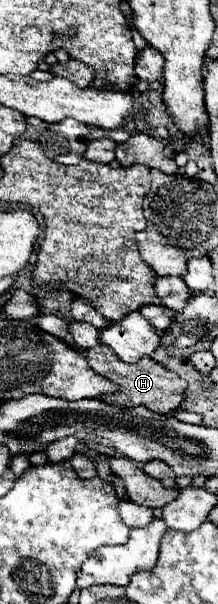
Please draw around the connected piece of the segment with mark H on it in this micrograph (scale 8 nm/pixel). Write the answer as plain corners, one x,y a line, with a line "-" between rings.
96,345
96,347
92,347
92,351
86,351
86,359
90,359
90,367
98,375
102,375
102,377
106,377
110,381
116,381
120,385
120,393
104,395
106,403
116,405
116,407
144,405
150,411
164,413
164,415
174,413
174,411
180,409
188,383
184,379
180,379
176,373
172,373
172,371
164,369
162,365
158,365
156,361
152,361
150,357
144,357
138,363
128,365
128,363
120,361
120,357
112,349
108,349
106,345

